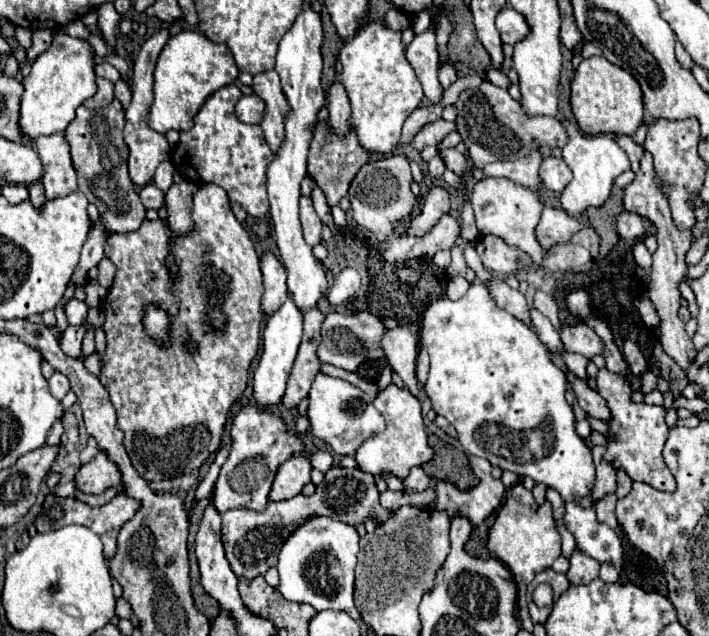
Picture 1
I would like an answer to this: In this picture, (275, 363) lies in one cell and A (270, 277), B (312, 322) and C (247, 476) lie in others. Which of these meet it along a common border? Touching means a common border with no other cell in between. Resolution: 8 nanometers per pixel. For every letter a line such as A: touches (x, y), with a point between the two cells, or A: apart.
A: touches (279, 306)
B: touches (295, 357)
C: touches (261, 406)

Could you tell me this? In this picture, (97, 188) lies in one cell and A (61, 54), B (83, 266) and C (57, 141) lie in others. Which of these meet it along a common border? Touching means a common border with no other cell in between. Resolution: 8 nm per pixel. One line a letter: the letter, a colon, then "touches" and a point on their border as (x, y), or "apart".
A: touches (72, 119)
B: touches (103, 227)
C: touches (71, 160)

